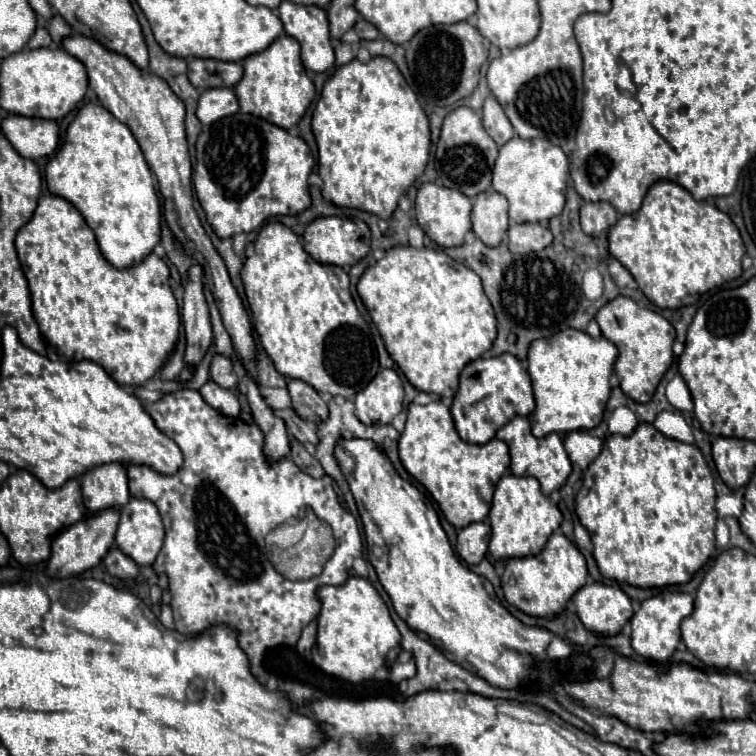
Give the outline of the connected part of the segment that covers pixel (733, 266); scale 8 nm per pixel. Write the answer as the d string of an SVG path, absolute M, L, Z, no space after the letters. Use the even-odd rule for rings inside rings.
M656 181L648 189L640 211L632 215L620 215L620 219L608 229L608 251L632 273L640 291L662 309L690 305L708 289L740 277L740 261L746 253L738 227L726 213L706 201L696 201L686 189L682 189L682 185L672 181Z

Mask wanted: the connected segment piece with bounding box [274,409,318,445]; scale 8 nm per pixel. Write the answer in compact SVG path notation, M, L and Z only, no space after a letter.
M278 409L274 411L288 427L288 431L298 437L298 441L310 441L310 443L318 443L318 437L316 437L316 431L314 431L314 425L308 421L308 419L302 419L300 415L296 415L294 409Z

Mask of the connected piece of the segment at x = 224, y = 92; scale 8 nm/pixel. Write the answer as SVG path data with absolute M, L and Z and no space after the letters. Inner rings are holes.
M216 87L202 91L196 115L204 125L210 125L222 117L234 115L236 111L238 111L238 99L234 91L228 87Z

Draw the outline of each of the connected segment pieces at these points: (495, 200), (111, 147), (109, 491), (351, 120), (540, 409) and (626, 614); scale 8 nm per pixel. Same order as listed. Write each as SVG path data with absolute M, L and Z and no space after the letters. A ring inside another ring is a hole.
M494 189L482 191L474 197L472 229L484 245L498 245L508 229L508 201Z
M100 103L82 105L74 121L68 125L62 145L46 163L46 185L52 195L64 197L82 213L96 235L102 255L118 269L136 265L160 241L160 201L154 189L154 175L130 127L118 121Z
M104 463L88 469L80 475L80 485L90 513L108 507L120 509L130 499L128 475L122 463Z
M372 57L368 63L360 63L358 59L342 65L336 69L336 73L332 77L328 77L328 81L324 83L320 101L316 103L314 115L312 115L312 131L316 137L318 149L318 175L322 177L324 185L322 185L322 195L326 201L332 201L338 207L354 207L354 209L362 209L368 213L378 215L380 219L386 219L394 213L394 209L398 207L398 199L406 193L406 189L416 181L416 177L422 175L426 163L428 163L428 153L430 153L430 127L428 127L428 117L424 113L424 109L418 103L416 93L410 89L410 85L406 83L406 79L402 77L402 73L398 71L398 67L394 65L394 61L390 61L388 57Z
M564 329L552 337L532 341L528 349L528 375L536 399L532 413L534 437L596 427L610 397L610 373L616 357L618 349L614 343L604 337L594 339L578 329Z
M592 583L592 585L580 587L574 593L572 603L576 605L576 613L578 613L580 621L584 623L584 627L588 631L594 631L594 633L600 633L600 635L616 635L616 633L620 633L624 623L630 621L630 617L634 613L630 597L620 587L610 587L610 585L604 585L604 583Z

